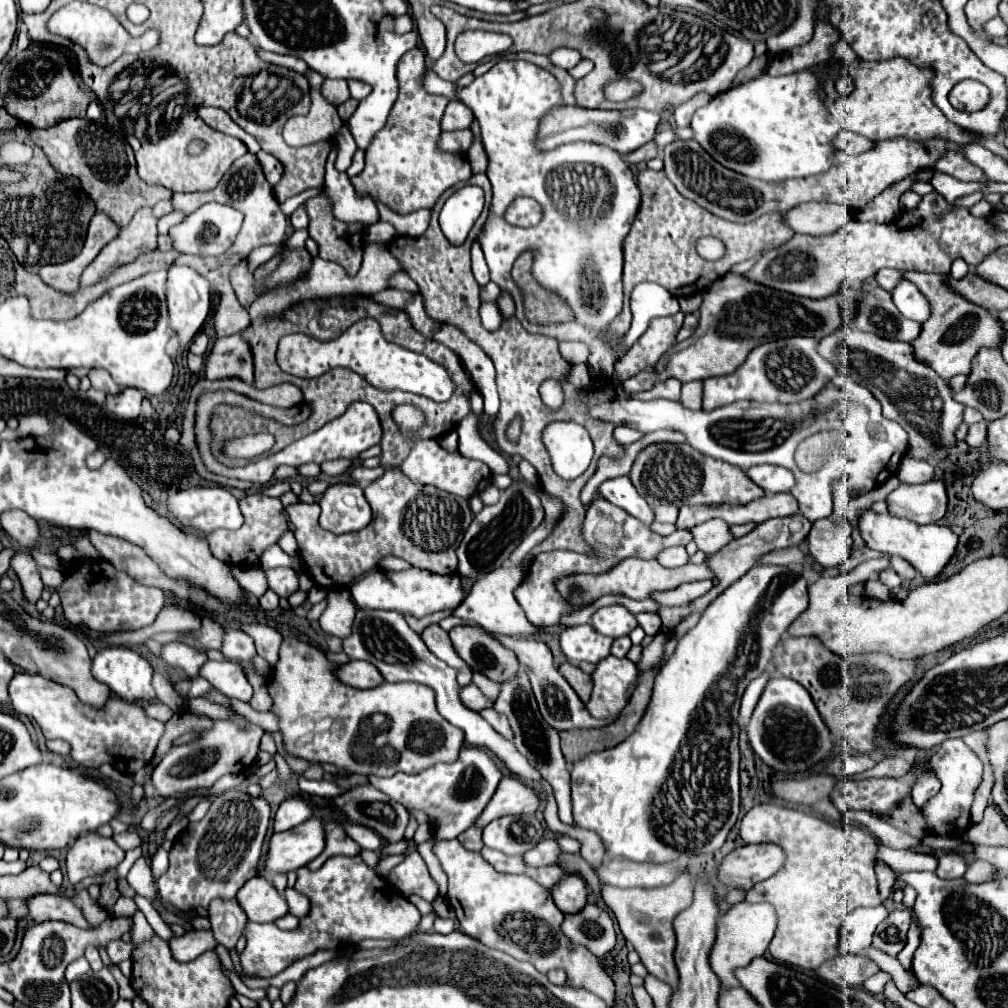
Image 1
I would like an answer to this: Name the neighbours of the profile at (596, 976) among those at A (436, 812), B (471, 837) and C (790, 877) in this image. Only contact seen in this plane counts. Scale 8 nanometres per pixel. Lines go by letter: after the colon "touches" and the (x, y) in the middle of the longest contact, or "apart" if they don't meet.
A: touches (439, 861)
B: touches (467, 848)
C: apart

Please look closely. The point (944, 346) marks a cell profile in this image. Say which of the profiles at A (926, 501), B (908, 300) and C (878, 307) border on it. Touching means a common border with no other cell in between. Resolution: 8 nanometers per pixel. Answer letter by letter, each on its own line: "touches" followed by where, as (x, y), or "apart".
A: apart
B: touches (924, 295)
C: touches (919, 333)

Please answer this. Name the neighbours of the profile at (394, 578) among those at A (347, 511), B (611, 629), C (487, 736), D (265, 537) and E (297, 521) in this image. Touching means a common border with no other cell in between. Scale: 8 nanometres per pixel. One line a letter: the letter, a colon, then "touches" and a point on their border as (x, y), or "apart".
A: apart
B: apart
C: touches (381, 609)
D: apart
E: touches (433, 571)

